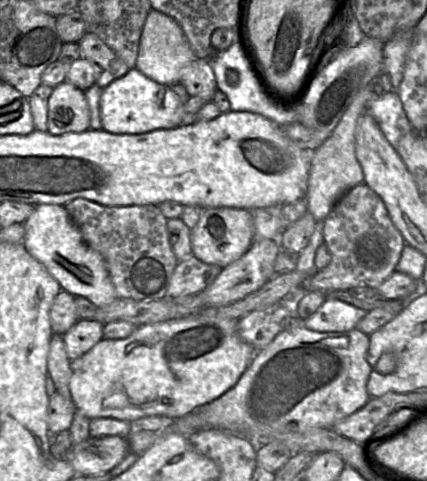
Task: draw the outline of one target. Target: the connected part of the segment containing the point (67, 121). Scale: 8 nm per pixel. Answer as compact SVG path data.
M66 81L54 87L48 100L47 132L62 135L88 129L90 111L84 91Z

